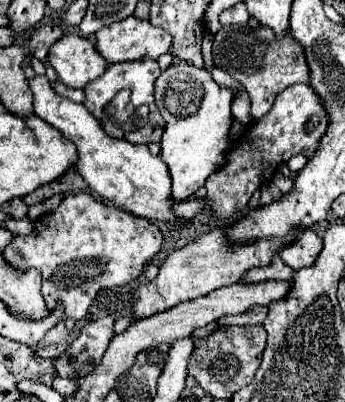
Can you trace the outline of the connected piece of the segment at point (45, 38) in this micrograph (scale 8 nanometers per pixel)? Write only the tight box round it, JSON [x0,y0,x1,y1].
[29,25,63,61]

